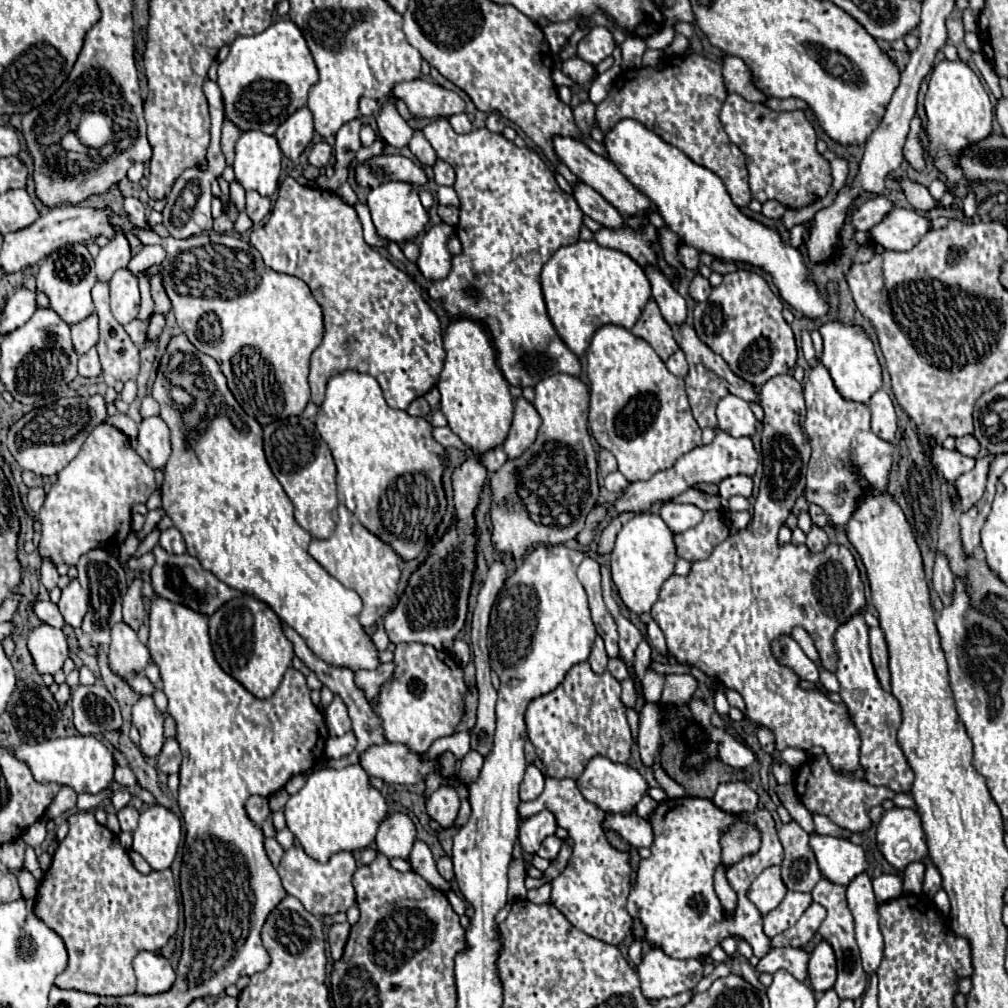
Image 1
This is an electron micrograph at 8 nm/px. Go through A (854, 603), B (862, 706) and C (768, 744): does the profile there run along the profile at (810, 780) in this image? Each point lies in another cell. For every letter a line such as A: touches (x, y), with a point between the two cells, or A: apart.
A: touches (841, 773)
B: touches (880, 785)
C: apart

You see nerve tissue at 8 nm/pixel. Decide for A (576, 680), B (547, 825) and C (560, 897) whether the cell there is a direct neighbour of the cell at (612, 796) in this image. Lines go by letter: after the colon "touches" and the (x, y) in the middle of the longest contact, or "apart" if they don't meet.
A: touches (599, 755)
B: apart
C: touches (589, 801)

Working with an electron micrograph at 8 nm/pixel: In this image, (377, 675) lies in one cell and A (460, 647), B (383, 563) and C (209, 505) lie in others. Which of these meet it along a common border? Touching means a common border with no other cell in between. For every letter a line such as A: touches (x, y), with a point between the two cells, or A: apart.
A: apart
B: apart
C: touches (367, 669)

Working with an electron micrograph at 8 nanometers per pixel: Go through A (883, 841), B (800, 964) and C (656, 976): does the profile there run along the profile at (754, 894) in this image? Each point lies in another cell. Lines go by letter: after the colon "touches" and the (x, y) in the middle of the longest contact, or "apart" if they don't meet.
A: apart
B: apart
C: apart

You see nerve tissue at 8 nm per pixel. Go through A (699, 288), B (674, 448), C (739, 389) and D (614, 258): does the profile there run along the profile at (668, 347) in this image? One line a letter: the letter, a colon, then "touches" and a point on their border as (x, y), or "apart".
A: apart
B: touches (650, 346)
C: touches (674, 338)
D: touches (640, 314)

